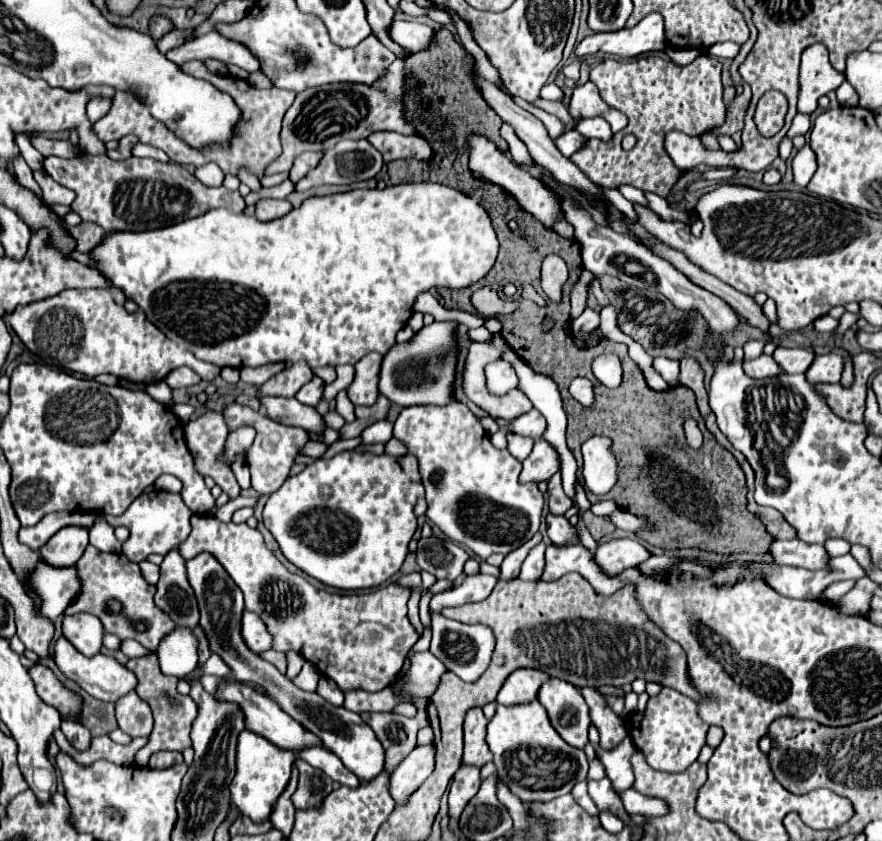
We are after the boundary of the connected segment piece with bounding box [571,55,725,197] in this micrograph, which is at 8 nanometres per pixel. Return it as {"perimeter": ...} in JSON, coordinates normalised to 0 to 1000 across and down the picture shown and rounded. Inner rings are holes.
{"perimeter":[[[743,65],[720,73],[684,70],[670,84],[670,96],[679,103],[681,118],[709,134],[713,141],[713,149],[704,158],[697,158],[690,170],[668,165],[666,172],[647,187],[647,191],[659,199],[672,218],[684,222],[711,218],[756,234],[770,213],[770,201],[754,180],[754,161],[759,156],[797,161],[797,156],[817,151],[822,144],[822,122],[817,120],[817,75],[804,65],[793,65],[777,80],[768,80],[765,75]],[[713,158],[722,163],[722,170],[715,180],[709,180],[702,163]]]}

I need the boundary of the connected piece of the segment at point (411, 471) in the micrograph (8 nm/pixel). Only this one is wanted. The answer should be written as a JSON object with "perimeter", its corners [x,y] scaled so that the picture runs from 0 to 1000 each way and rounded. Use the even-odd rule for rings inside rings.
{"perimeter":[[[457,541],[452,543],[452,553],[457,555],[457,560],[461,560],[461,565],[466,567],[466,572],[471,572],[475,577],[475,560],[473,560],[473,546],[468,541]]]}

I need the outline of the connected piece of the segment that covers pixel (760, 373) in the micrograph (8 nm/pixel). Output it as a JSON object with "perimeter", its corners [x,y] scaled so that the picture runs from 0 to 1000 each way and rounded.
{"perimeter":[[[863,422],[863,424],[854,427],[854,429],[845,429],[842,439],[854,451],[870,451],[874,446],[885,446],[888,444],[885,436],[872,422]]]}

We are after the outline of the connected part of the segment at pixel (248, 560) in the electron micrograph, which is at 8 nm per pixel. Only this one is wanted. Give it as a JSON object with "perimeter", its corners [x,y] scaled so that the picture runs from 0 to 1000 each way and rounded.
{"perimeter":[[[219,612],[217,636],[203,648],[203,658],[210,665],[217,665],[228,655],[237,655],[241,662],[246,662],[255,679],[262,684],[262,688],[269,693],[269,698],[276,703],[278,724],[291,729],[300,738],[303,750],[312,760],[312,774],[341,776],[366,803],[375,805],[389,822],[405,817],[416,822],[432,822],[441,817],[448,810],[448,803],[455,798],[461,774],[475,760],[461,736],[461,715],[466,703],[461,698],[455,698],[452,693],[441,693],[439,698],[425,700],[414,707],[384,707],[359,703],[353,693],[348,693],[348,688],[328,681],[314,667],[314,662],[300,650],[300,643],[291,629],[280,627],[280,622],[251,622],[246,615],[239,612]]]}

